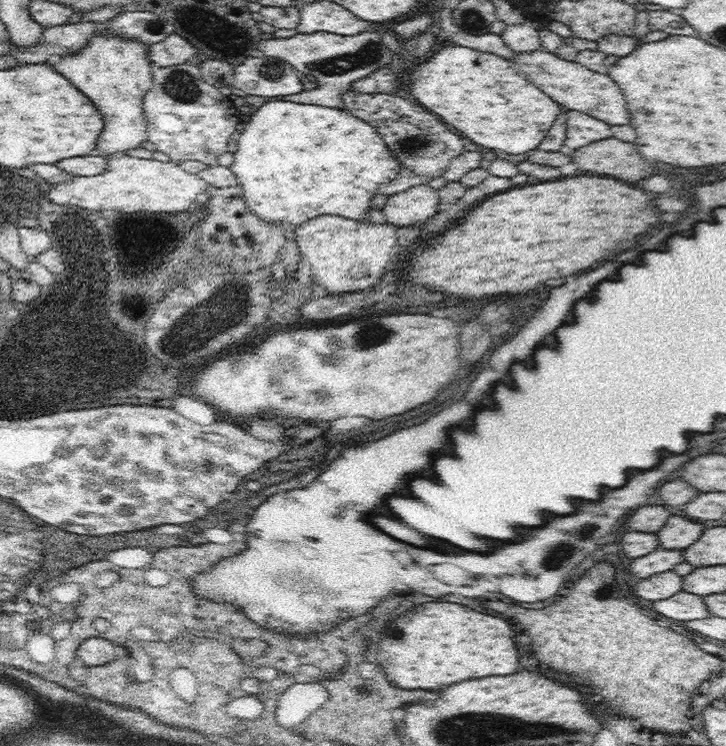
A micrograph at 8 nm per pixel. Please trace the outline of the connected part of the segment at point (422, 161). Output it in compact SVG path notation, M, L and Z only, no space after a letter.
M346 90L342 94L342 101L346 102L344 108L352 112L352 116L362 118L376 128L384 144L390 148L390 152L401 164L396 178L380 184L376 194L392 196L412 186L428 185L432 178L443 176L452 158L464 154L462 138L456 132L452 132L452 128L444 124L436 114L428 112L422 104L414 104L410 100L404 100L393 94L362 94L355 90Z

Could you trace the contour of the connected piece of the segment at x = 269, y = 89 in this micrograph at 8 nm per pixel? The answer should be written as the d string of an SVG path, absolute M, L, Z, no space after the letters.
M264 55L261 57L246 58L240 66L233 67L234 69L234 84L236 88L240 88L247 95L266 96L290 96L297 95L303 84L300 82L300 75L295 68L288 64L285 60Z

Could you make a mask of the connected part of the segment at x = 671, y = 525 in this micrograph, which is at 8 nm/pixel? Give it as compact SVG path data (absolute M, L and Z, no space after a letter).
M670 516L670 520L664 524L664 528L658 532L660 548L686 548L692 546L698 536L702 534L704 526L696 522L688 522L682 516Z

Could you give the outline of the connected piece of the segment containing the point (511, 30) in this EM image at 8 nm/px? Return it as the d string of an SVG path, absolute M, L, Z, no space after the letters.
M526 18L524 23L506 26L500 35L514 52L536 52L541 48L538 30L541 26L540 22Z

